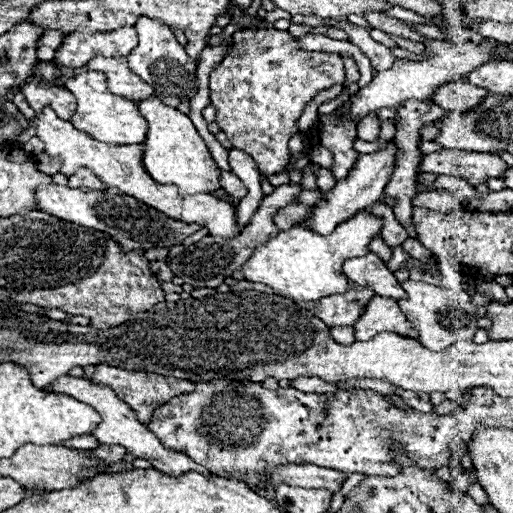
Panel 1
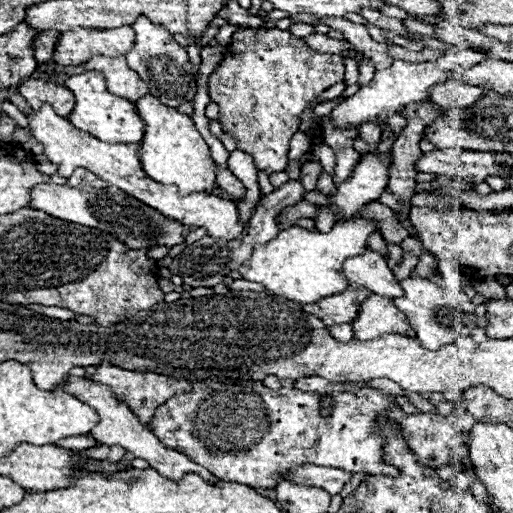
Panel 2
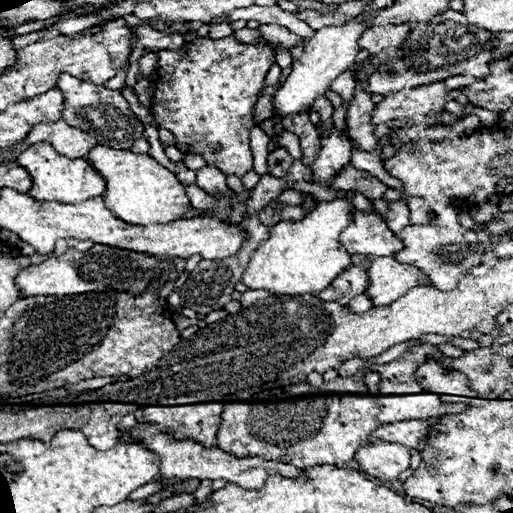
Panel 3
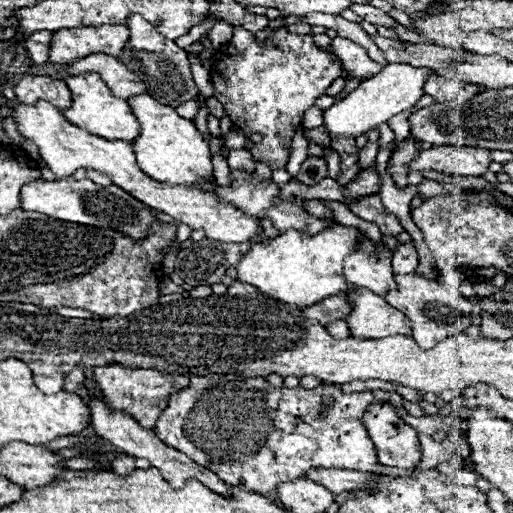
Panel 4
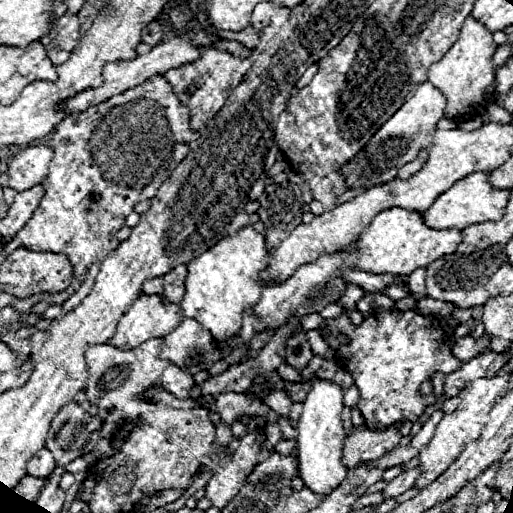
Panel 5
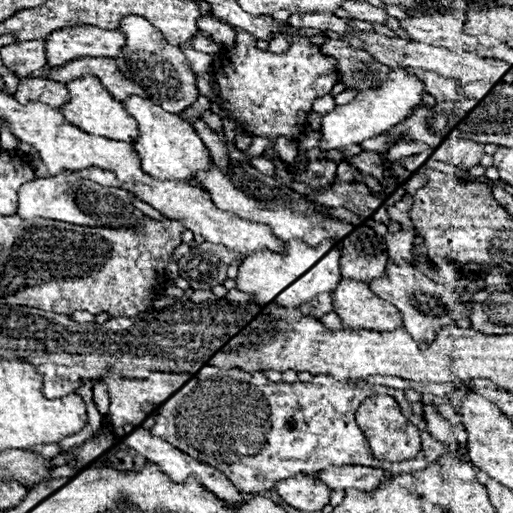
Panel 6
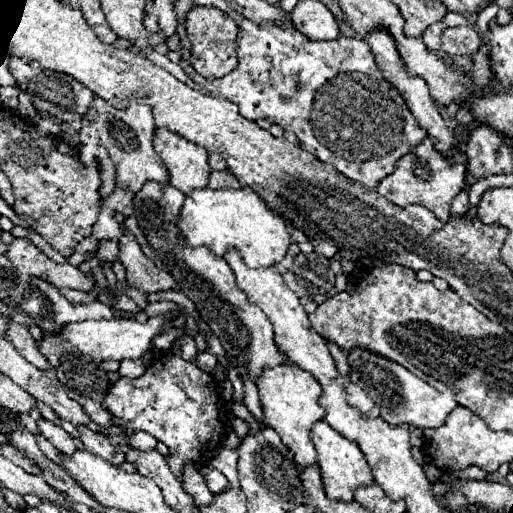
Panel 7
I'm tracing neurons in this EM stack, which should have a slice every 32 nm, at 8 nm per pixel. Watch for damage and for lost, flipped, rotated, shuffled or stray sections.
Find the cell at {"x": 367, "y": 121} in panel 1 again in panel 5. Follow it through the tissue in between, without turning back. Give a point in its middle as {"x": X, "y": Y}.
{"x": 280, "y": 402}

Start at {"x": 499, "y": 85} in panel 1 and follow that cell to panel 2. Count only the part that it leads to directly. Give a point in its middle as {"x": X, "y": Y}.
{"x": 504, "y": 77}

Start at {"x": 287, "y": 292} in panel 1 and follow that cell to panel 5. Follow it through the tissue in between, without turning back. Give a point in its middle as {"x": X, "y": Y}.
{"x": 221, "y": 282}

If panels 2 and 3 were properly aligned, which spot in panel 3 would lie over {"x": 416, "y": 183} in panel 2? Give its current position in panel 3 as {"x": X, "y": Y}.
{"x": 381, "y": 136}

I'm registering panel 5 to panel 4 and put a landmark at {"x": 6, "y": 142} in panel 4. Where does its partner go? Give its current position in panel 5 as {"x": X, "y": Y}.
{"x": 489, "y": 108}

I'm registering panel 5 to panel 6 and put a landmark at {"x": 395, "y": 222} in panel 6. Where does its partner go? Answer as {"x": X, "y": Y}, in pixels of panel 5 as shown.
{"x": 202, "y": 392}

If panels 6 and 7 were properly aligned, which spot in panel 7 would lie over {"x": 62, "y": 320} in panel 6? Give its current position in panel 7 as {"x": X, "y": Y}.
{"x": 461, "y": 289}

